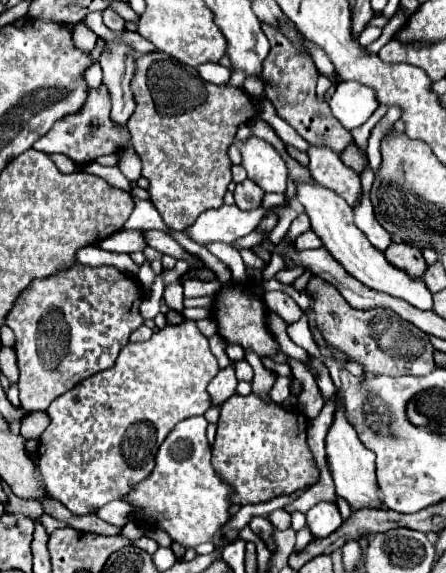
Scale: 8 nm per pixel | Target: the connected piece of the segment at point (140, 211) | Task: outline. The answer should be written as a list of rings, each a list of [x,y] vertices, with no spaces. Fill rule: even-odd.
[[[135,199],[135,209],[129,217],[129,221],[125,223],[127,229],[159,229],[159,231],[169,231],[169,227],[163,223],[159,211],[155,209],[155,205],[151,201],[139,201]]]

